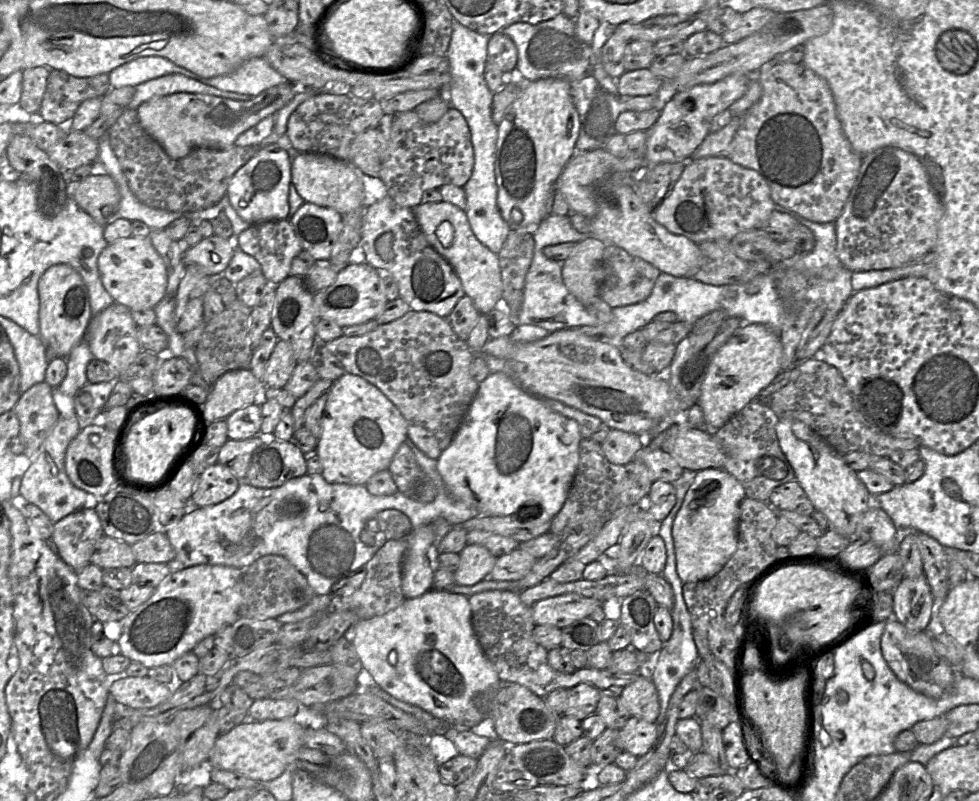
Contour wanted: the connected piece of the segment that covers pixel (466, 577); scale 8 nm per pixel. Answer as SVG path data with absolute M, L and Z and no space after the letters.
M478 544L466 545L459 552L460 562L454 570L455 583L463 586L474 585L486 578L494 567L496 559L489 550Z

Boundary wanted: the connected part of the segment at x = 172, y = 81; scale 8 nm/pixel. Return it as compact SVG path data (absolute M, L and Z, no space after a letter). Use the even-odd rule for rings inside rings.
M169 74L135 86L134 96L127 109L137 110L142 103L148 100L175 93L207 94L237 101L247 101L253 98L248 95L217 89L182 74Z

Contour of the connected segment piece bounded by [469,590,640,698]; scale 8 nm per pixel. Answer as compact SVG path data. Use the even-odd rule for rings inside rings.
M487 590L469 596L471 623L478 642L502 682L518 683L544 698L557 688L570 689L578 684L589 684L599 690L621 690L635 681L640 672L623 673L609 669L585 667L572 674L553 669L547 661L548 650L533 639L535 622L532 606L525 605L515 590Z

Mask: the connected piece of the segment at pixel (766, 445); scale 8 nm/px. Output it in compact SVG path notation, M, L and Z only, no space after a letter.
M754 399L714 433L725 454L722 469L740 481L748 498L769 502L774 488L796 479L794 469L779 445L775 430L779 420L765 402Z

